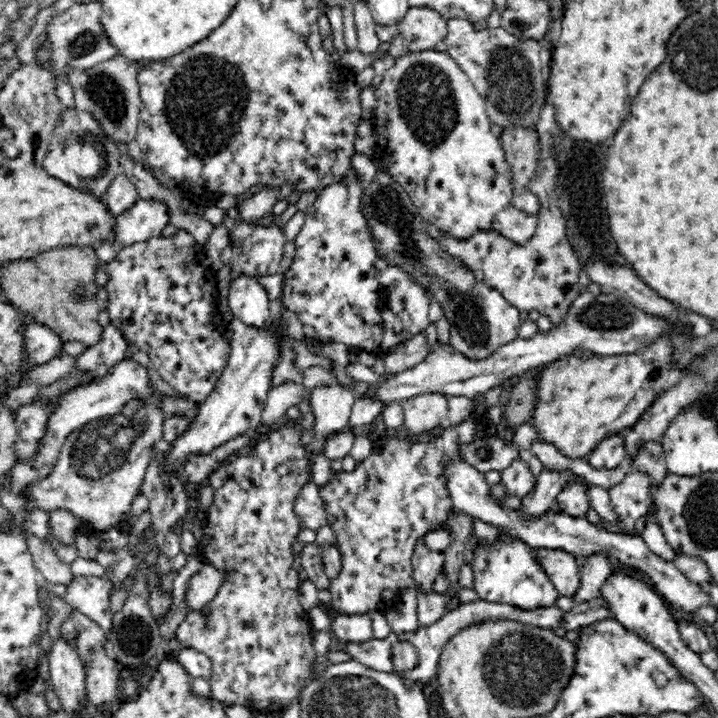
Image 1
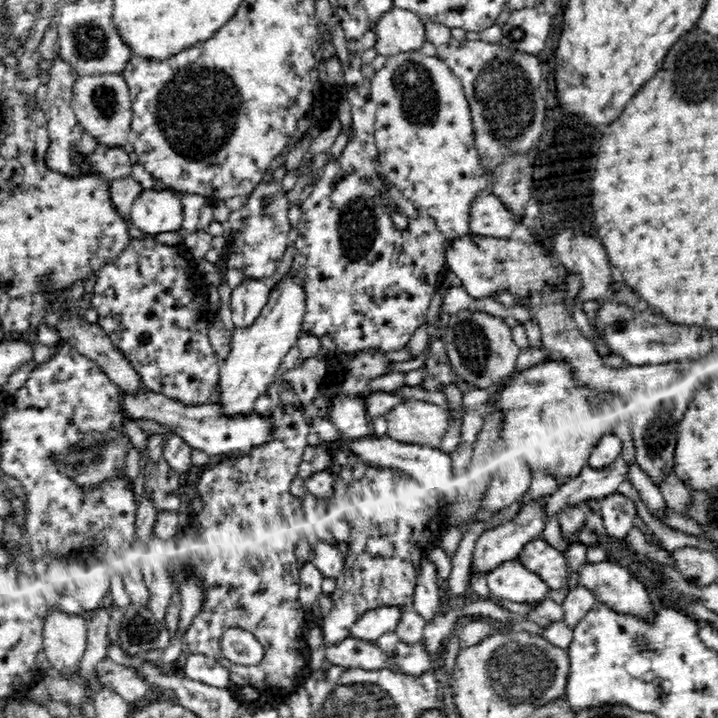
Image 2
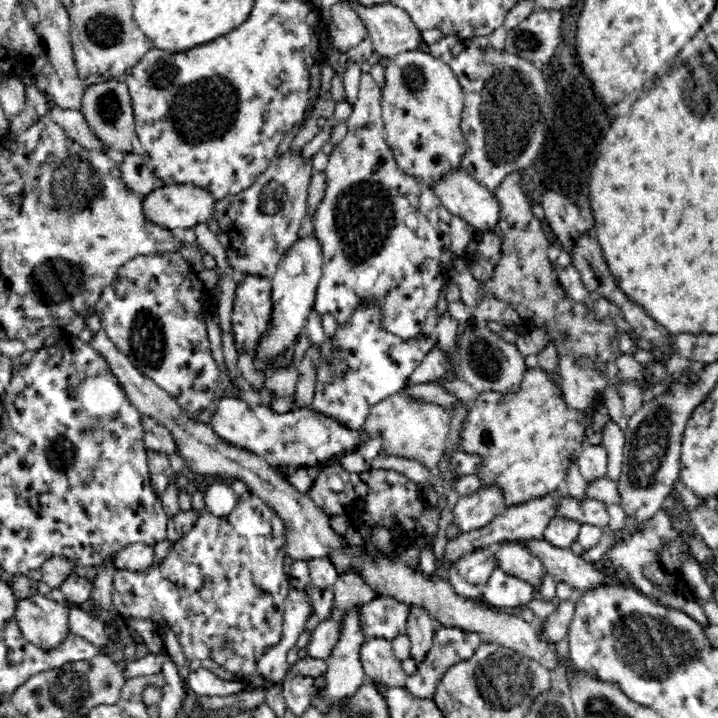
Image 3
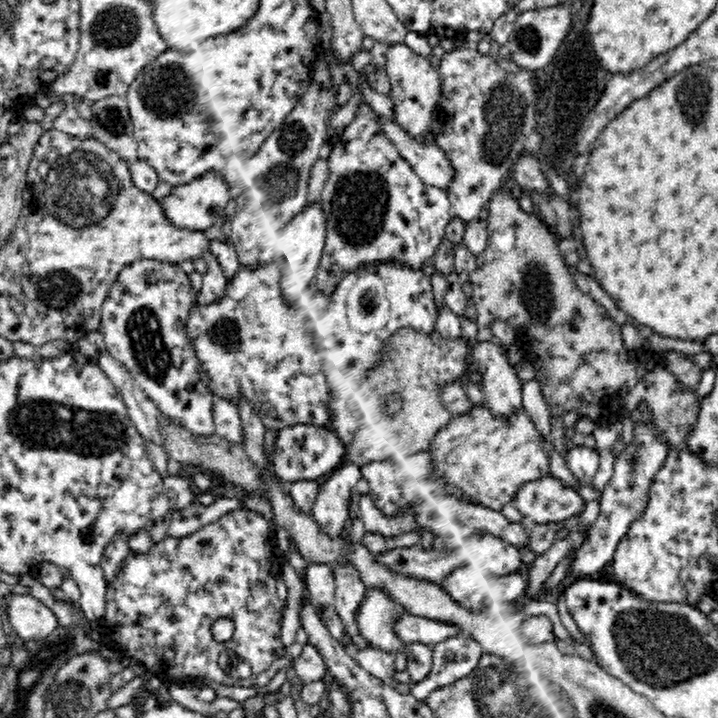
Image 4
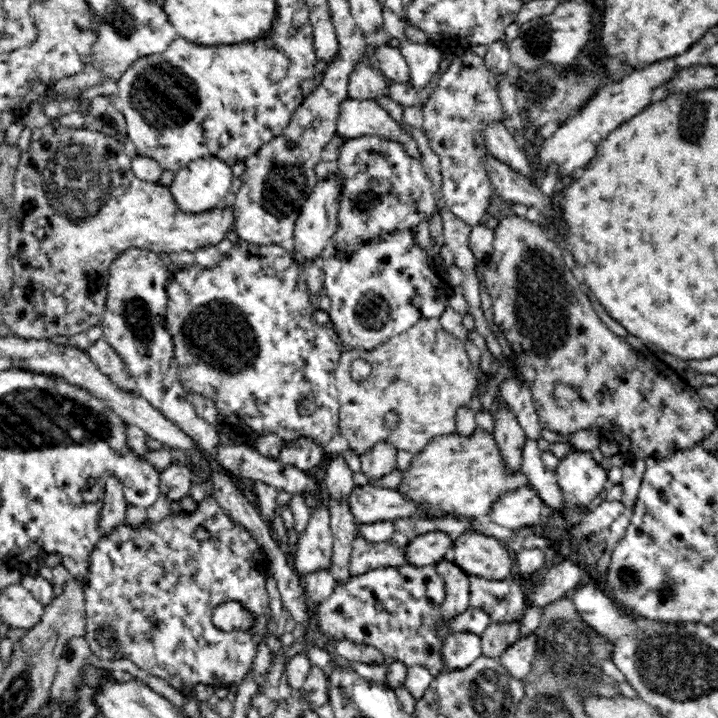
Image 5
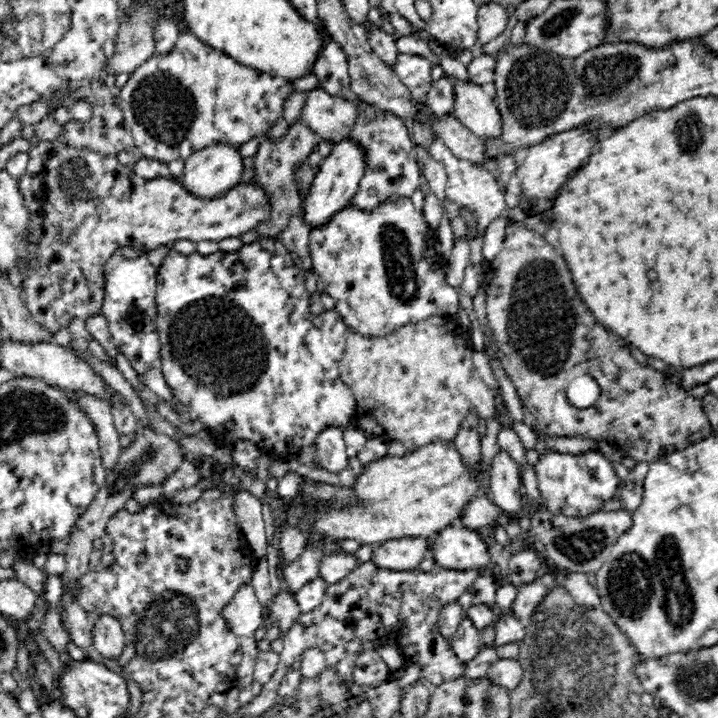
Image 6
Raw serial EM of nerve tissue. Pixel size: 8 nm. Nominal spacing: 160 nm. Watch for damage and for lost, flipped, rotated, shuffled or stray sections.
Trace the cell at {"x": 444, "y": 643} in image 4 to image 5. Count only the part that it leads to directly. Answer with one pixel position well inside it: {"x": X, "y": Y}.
{"x": 459, "y": 651}

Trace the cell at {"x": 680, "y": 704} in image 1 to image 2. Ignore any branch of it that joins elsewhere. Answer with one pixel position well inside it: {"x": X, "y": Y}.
{"x": 613, "y": 658}

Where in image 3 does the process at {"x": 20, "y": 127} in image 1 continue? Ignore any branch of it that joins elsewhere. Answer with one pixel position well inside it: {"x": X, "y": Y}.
{"x": 61, "y": 223}

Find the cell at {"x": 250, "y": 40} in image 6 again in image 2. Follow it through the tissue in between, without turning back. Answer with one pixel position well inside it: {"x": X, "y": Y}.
{"x": 164, "y": 8}

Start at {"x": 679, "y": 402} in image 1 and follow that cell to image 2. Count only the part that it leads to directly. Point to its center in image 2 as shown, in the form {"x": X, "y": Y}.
{"x": 599, "y": 483}

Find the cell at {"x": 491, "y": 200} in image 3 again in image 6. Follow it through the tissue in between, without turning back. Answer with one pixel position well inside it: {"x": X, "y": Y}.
{"x": 333, "y": 117}

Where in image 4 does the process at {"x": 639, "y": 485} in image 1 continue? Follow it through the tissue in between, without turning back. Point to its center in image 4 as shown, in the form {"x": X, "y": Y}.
{"x": 549, "y": 500}

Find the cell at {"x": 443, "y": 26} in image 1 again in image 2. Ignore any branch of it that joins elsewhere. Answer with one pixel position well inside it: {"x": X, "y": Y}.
{"x": 400, "y": 32}

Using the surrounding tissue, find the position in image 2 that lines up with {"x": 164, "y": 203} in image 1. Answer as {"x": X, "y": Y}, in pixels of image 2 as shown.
{"x": 159, "y": 205}

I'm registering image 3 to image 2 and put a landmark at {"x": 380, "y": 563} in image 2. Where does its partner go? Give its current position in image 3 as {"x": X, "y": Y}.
{"x": 375, "y": 565}

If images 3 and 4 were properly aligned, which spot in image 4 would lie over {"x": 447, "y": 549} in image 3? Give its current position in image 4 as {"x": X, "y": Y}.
{"x": 453, "y": 554}

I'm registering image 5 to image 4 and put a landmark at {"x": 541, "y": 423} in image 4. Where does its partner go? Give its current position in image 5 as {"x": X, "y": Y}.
{"x": 545, "y": 429}

